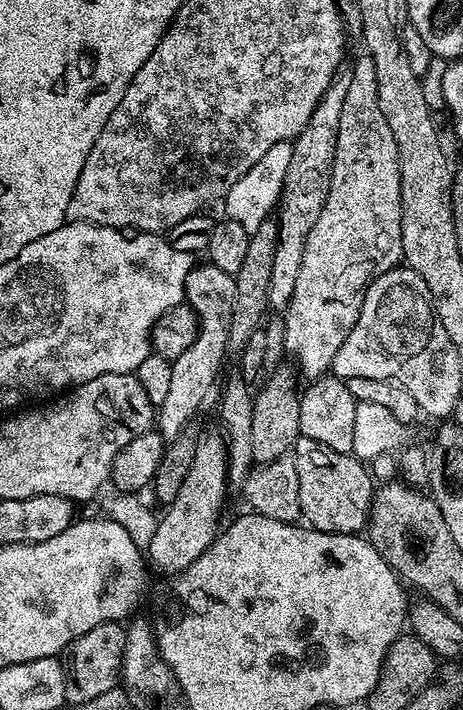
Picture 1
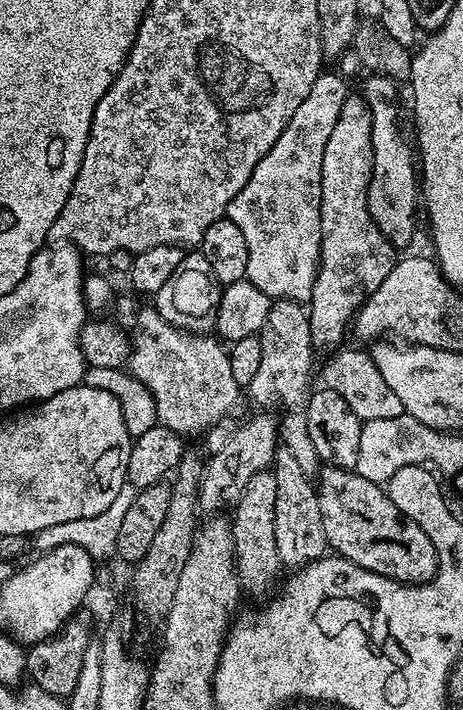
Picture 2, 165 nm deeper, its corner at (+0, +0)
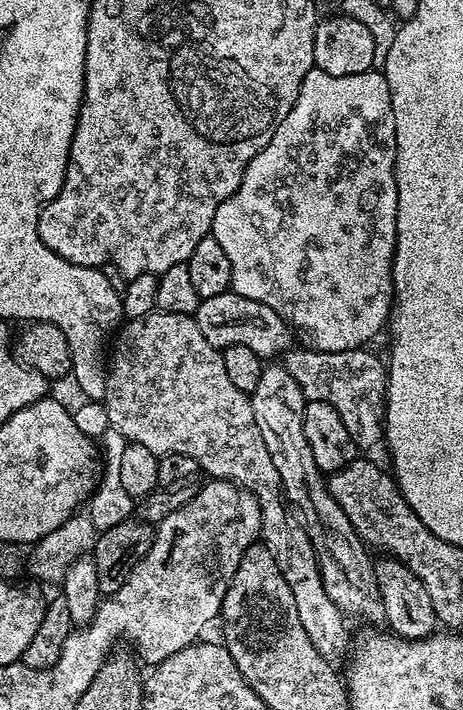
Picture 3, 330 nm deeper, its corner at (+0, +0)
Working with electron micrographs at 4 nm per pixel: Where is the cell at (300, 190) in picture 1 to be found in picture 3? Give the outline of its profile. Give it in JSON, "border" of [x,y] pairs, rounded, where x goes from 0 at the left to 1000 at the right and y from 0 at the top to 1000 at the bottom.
{"border":[[[609,513],[577,514],[566,520],[557,542],[540,554],[540,562],[551,597],[600,661],[616,704],[646,724],[676,766],[706,841],[747,865],[773,865],[790,873],[827,877],[832,856],[814,825],[810,790],[795,783],[793,768],[765,746],[745,721],[708,696],[702,669],[663,627],[654,604],[663,563],[650,545]]]}

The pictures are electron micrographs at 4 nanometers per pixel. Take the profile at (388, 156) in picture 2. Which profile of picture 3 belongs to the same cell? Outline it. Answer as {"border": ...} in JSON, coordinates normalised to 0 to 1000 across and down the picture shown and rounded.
{"border":[[[676,93],[661,104],[661,110],[652,110],[652,121],[644,127],[644,138],[635,144],[626,161],[618,161],[618,166],[609,166],[609,177],[600,177],[600,183],[592,183],[583,200],[575,200],[570,210],[566,210],[566,213],[531,234],[514,268],[505,268],[505,273],[497,273],[497,279],[488,279],[488,285],[479,285],[479,290],[471,290],[471,301],[462,301],[462,313],[458,314],[454,331],[475,342],[479,352],[488,352],[488,359],[497,362],[497,386],[501,387],[499,410],[523,414],[523,420],[549,420],[549,425],[566,425],[566,431],[583,431],[583,437],[592,437],[592,442],[607,445],[624,462],[637,465],[646,472],[650,468],[650,470],[665,477],[659,479],[663,489],[678,490],[685,496],[737,496],[739,493],[765,493],[767,490],[784,490],[801,486],[801,479],[808,477],[819,468],[823,472],[823,469],[832,466],[838,448],[847,442],[847,430],[851,427],[851,413],[847,410],[847,365],[851,363],[851,355],[855,352],[857,307],[860,268],[855,266],[855,185],[851,183],[851,149],[842,144],[842,121],[834,115],[827,100],[797,99],[782,104],[724,107],[721,104],[704,104],[704,99]]]}

